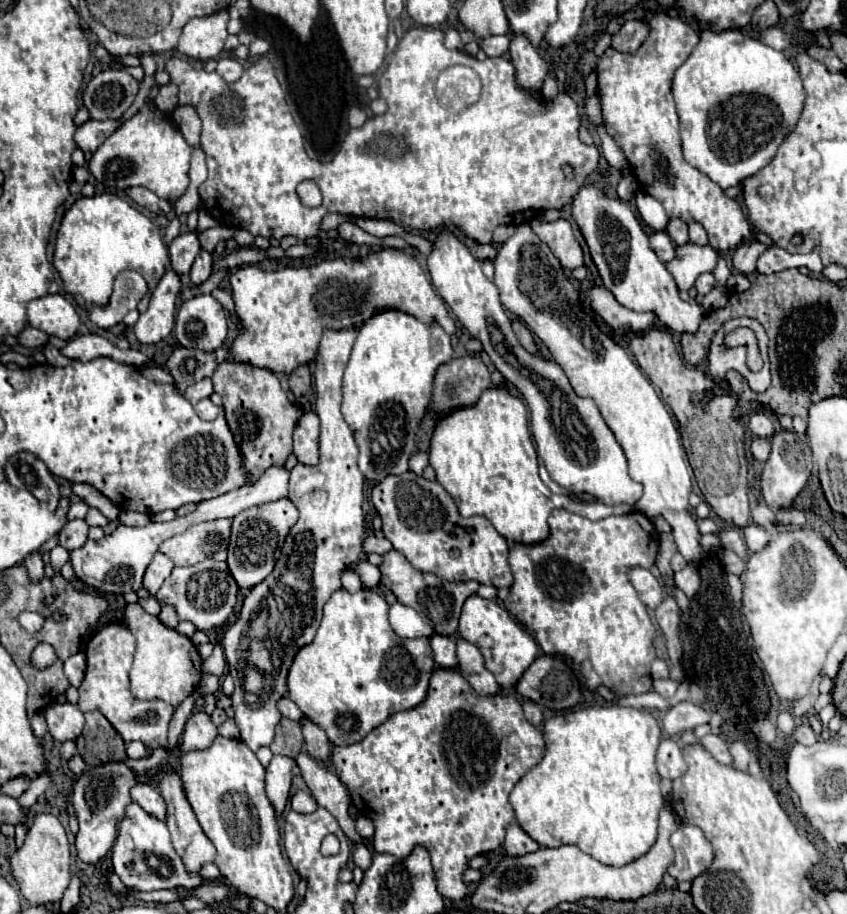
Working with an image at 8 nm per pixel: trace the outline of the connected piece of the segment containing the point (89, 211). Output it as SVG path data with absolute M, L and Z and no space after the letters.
M102 193L78 198L64 214L54 246L54 268L60 272L64 290L74 296L82 308L106 304L112 294L114 278L122 270L136 270L154 290L170 266L168 248L160 238L160 230L148 216L138 212L118 195Z

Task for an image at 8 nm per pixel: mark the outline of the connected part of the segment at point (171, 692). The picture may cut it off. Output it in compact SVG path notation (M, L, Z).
M126 604L124 626L136 636L134 666L130 670L130 692L138 700L164 700L178 706L202 678L202 658L188 636L164 626L156 616L142 610L140 604Z

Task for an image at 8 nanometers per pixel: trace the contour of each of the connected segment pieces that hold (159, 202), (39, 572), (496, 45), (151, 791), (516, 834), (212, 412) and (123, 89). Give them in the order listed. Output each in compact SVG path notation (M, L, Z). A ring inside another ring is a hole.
M128 188L126 194L140 206L148 208L150 212L156 212L156 214L168 214L172 210L170 202L164 200L164 198L158 198L154 192L150 192L148 188Z
M30 554L26 560L24 560L24 568L28 570L28 578L30 582L40 582L44 578L44 562L42 562L42 556L40 554Z
M506 34L480 40L480 48L484 50L486 56L504 56L508 52L508 46L510 46L510 38Z
M136 784L130 788L130 796L134 802L138 802L146 812L156 816L158 820L164 820L164 800L154 784Z
M512 822L506 830L506 838L504 838L504 848L510 856L524 856L528 852L534 852L538 846L538 842L534 842L520 826L518 822Z
M208 398L208 400L200 400L200 402L194 406L194 410L198 412L198 416L204 416L204 420L214 420L214 418L220 414L220 408L214 406L210 398Z
M106 68L82 92L82 102L94 120L118 120L134 102L138 80L124 70Z

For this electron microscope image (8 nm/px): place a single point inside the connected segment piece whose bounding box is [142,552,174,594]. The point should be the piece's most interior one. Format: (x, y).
(161, 566)

